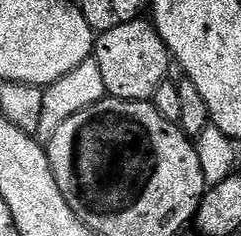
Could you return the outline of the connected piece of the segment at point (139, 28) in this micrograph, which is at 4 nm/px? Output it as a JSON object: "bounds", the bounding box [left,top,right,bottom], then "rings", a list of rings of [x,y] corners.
{"bounds":[93,19,173,101],"rings":[[[136,19],[121,27],[113,27],[113,31],[105,31],[95,38],[93,60],[101,67],[101,79],[105,79],[105,87],[111,97],[122,101],[151,101],[155,92],[168,80],[167,72],[173,69],[173,58],[161,35],[155,30],[150,20]]]}

